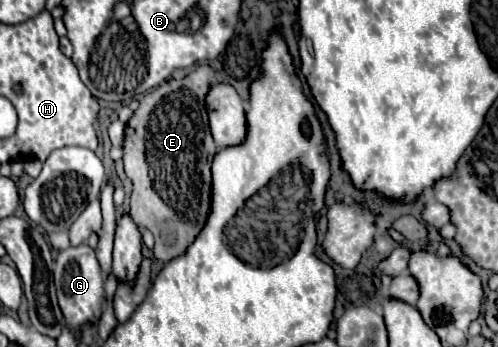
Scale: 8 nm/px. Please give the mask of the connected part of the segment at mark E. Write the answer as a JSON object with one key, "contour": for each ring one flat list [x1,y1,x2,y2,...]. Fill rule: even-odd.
{"contour":[[208,64,196,66,182,80,168,80,140,100,140,108,126,126,124,168,134,182,130,216,138,228,154,234,156,244,152,252,160,262,170,262,186,254,210,216,210,166,218,152,206,114,206,94,212,80,214,70]]}

